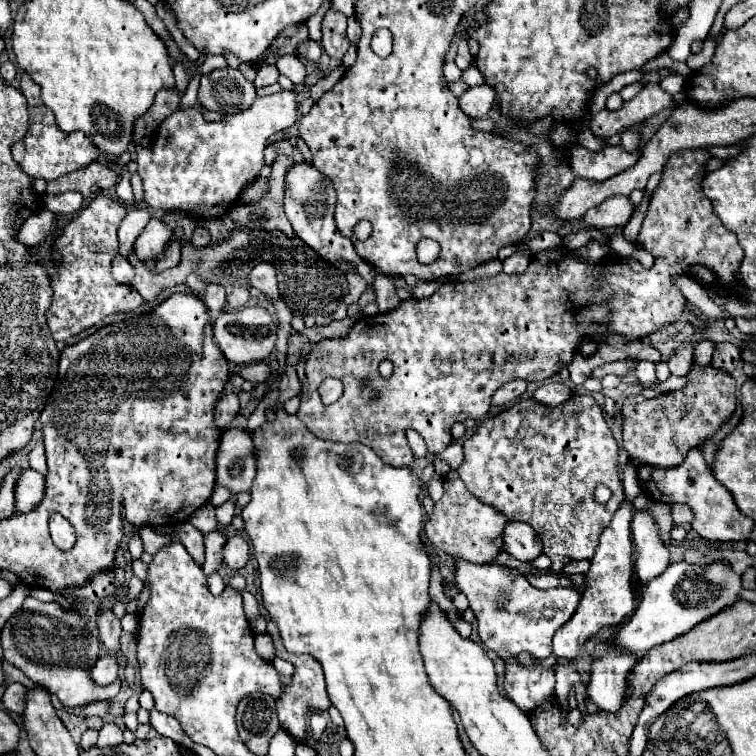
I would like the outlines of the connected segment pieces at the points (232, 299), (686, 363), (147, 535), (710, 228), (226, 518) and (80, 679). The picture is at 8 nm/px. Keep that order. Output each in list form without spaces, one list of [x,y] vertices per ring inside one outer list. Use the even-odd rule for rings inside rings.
[[[237,286],[237,288],[233,288],[233,290],[229,292],[225,306],[227,306],[227,308],[233,308],[233,310],[239,310],[241,306],[247,304],[247,300],[249,300],[249,292],[247,292],[247,288]]]
[[[685,342],[681,350],[671,354],[669,370],[673,376],[687,376],[691,372],[691,366],[693,366],[693,344]]]
[[[143,526],[143,530],[139,530],[139,534],[141,534],[141,540],[143,540],[143,546],[145,546],[147,554],[157,554],[161,548],[165,548],[173,542],[171,536],[159,534],[159,532],[151,530],[149,526]]]
[[[707,148],[683,150],[669,156],[635,244],[655,256],[653,268],[647,270],[635,258],[619,258],[615,254],[605,262],[589,264],[583,262],[577,252],[561,246],[537,252],[523,274],[507,276],[505,272],[499,272],[493,278],[475,282],[443,282],[439,290],[425,300],[407,298],[391,312],[359,318],[345,338],[317,342],[305,364],[305,382],[297,418],[321,440],[345,444],[361,442],[371,446],[383,462],[391,466],[409,466],[413,452],[405,438],[407,428],[413,428],[423,436],[431,454],[439,454],[451,444],[451,426],[455,422],[465,422],[467,418],[483,420],[489,414],[491,396],[497,388],[511,380],[541,382],[555,376],[563,366],[571,364],[583,338],[597,340],[597,334],[599,338],[621,334],[627,342],[635,342],[675,324],[681,318],[687,300],[673,284],[673,278],[695,278],[691,266],[707,266],[723,290],[743,294],[747,290],[739,274],[743,248],[737,242],[737,236],[723,226],[713,212],[711,200],[707,200],[701,190],[709,158],[711,154]],[[597,278],[601,278],[599,288],[593,286]],[[383,360],[393,362],[393,374],[389,378],[381,378],[379,374],[379,364]],[[325,376],[339,378],[345,386],[343,398],[331,406],[325,406],[317,392]],[[363,380],[369,380],[369,386],[361,386]]]
[[[227,500],[225,504],[221,504],[217,508],[217,522],[219,522],[219,526],[229,526],[233,514],[235,514],[235,502],[233,500]]]
[[[29,596],[3,626],[1,644],[7,662],[17,666],[31,682],[55,694],[67,708],[111,700],[121,690],[121,678],[107,686],[99,686],[91,678],[91,666],[99,658],[99,638],[77,610],[63,610],[59,604],[45,604]]]

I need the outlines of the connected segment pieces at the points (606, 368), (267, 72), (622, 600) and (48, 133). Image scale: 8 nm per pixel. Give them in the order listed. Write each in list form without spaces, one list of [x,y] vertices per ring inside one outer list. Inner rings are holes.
[[[627,358],[627,360],[619,360],[619,362],[611,362],[611,364],[603,364],[599,368],[595,368],[591,372],[591,378],[595,380],[603,380],[603,376],[607,374],[617,374],[617,376],[627,376],[635,366],[635,360]]]
[[[275,65],[260,66],[253,84],[256,88],[270,86],[276,83],[279,77],[280,74]]]
[[[631,460],[622,469],[622,486],[624,501],[616,511],[609,528],[601,534],[599,546],[593,554],[591,568],[585,574],[585,590],[581,592],[581,602],[569,622],[565,622],[553,636],[553,652],[561,662],[575,662],[587,638],[597,634],[605,626],[617,626],[629,618],[635,610],[633,594],[633,542],[631,542],[631,512],[634,499],[642,493],[642,488]]]
[[[25,72],[21,76],[21,92],[23,96],[27,98],[27,104],[29,104],[29,128],[25,132],[25,136],[13,144],[11,148],[11,154],[13,154],[13,160],[21,166],[21,170],[33,178],[45,178],[45,180],[55,180],[59,176],[65,176],[73,170],[81,170],[85,166],[89,166],[91,162],[103,162],[109,164],[109,166],[121,166],[123,172],[127,172],[127,164],[121,164],[119,156],[109,156],[105,154],[103,158],[103,152],[89,140],[85,138],[85,134],[81,132],[63,132],[57,124],[55,124],[55,116],[53,112],[41,102],[39,98],[39,86],[33,82],[33,78]]]

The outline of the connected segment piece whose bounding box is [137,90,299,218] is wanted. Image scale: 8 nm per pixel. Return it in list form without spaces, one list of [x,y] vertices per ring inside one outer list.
[[[281,90],[277,94],[269,96],[257,96],[251,108],[225,116],[219,122],[207,122],[201,116],[201,108],[193,106],[187,110],[177,110],[173,112],[167,120],[161,122],[157,132],[151,138],[151,146],[137,146],[137,164],[139,170],[137,174],[143,180],[143,190],[145,190],[145,202],[163,212],[179,210],[193,214],[197,218],[221,218],[229,212],[229,208],[235,204],[239,198],[241,190],[249,186],[265,166],[263,160],[263,150],[267,142],[281,130],[291,128],[299,118],[299,106],[297,106],[297,94],[293,90]]]

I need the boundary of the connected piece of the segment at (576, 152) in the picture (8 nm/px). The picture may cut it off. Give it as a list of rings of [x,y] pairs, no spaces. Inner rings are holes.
[[[576,144],[571,148],[571,168],[575,176],[587,180],[607,180],[639,160],[641,152],[627,152],[623,146],[605,146],[601,152],[591,152]]]

